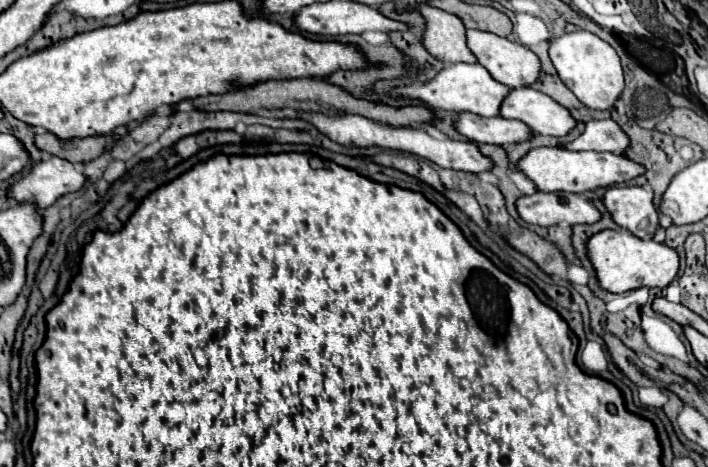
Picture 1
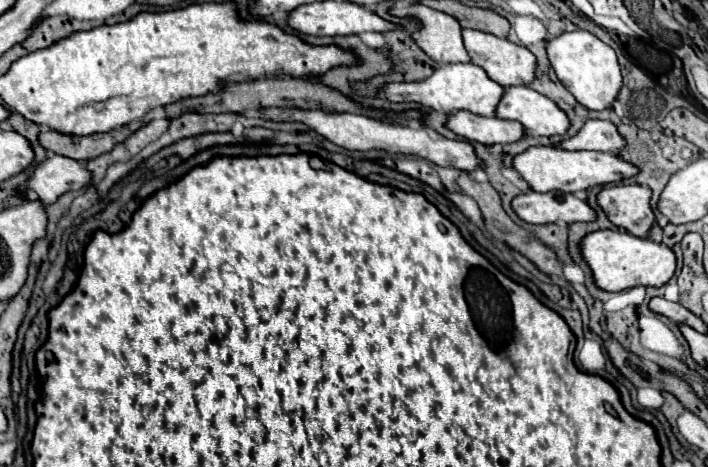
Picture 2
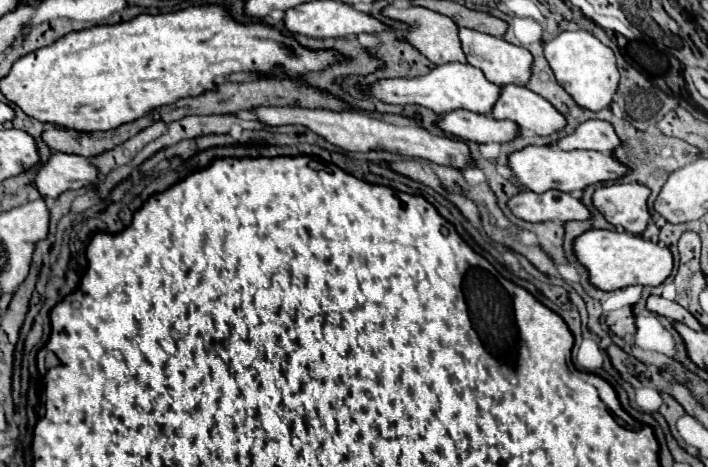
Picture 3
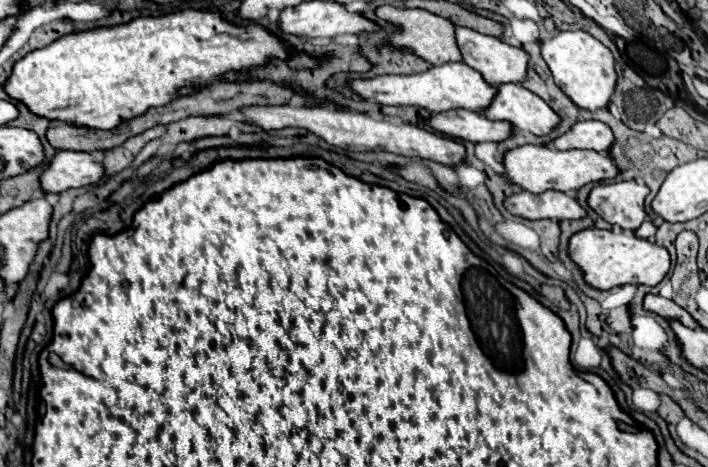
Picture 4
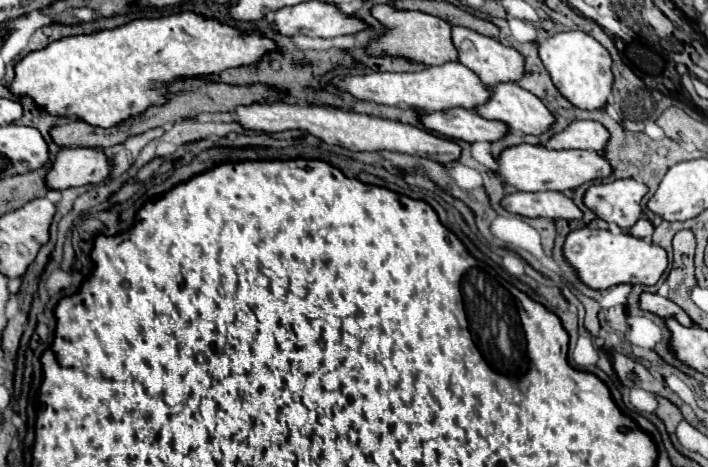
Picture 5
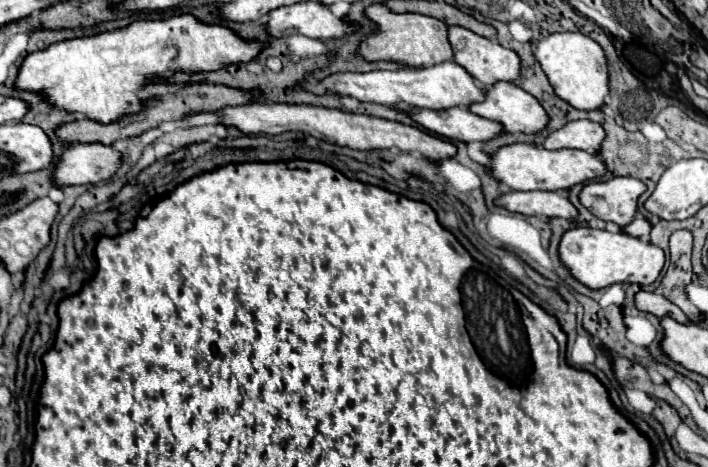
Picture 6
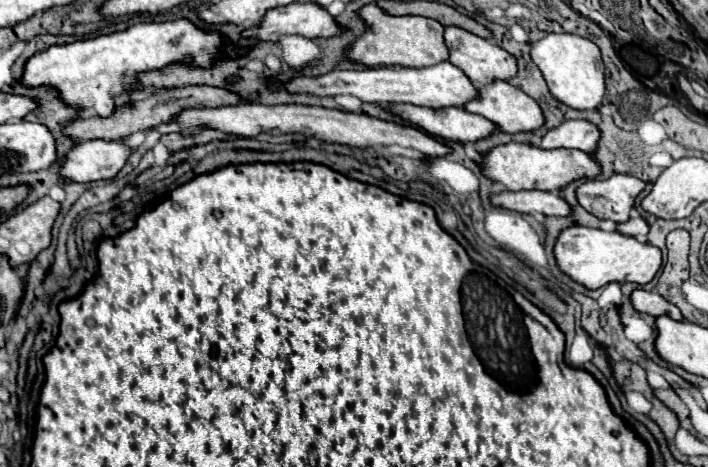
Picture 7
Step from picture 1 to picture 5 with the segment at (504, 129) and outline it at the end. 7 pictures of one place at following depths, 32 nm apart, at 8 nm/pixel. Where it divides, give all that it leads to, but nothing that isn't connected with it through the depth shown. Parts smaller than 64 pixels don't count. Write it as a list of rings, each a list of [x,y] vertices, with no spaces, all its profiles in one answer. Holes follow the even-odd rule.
[[[450,108],[442,112],[424,112],[418,116],[426,130],[440,136],[464,142],[494,142],[500,140],[508,130],[504,124],[494,120],[484,120],[476,112],[466,108]]]

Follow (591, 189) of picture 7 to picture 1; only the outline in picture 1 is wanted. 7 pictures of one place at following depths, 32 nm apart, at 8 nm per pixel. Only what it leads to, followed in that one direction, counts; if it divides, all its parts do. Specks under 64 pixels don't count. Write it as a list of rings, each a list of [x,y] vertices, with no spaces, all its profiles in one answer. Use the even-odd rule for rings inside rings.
[[[610,186],[602,196],[602,204],[618,226],[642,240],[650,240],[658,228],[652,196],[648,186]]]

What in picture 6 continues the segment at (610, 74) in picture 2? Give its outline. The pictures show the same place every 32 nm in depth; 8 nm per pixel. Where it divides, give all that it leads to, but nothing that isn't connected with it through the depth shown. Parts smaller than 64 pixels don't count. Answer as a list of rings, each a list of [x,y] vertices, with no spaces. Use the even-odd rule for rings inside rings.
[[[580,32],[550,34],[534,44],[534,58],[542,66],[554,94],[578,110],[598,110],[608,96],[608,66],[604,50]]]

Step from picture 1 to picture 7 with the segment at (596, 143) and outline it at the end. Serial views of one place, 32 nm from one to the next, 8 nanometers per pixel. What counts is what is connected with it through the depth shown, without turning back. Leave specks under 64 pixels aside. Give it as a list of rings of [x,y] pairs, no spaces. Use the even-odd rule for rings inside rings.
[[[564,120],[542,136],[540,148],[576,148],[590,154],[594,152],[598,138],[600,132],[594,124],[588,124],[586,120]]]

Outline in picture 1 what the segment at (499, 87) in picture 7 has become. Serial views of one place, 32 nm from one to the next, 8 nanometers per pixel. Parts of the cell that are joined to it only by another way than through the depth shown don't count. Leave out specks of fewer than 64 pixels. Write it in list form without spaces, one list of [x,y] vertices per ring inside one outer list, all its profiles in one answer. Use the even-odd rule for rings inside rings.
[[[512,88],[500,104],[500,116],[520,120],[534,134],[546,136],[566,136],[576,124],[566,108],[534,88]]]

